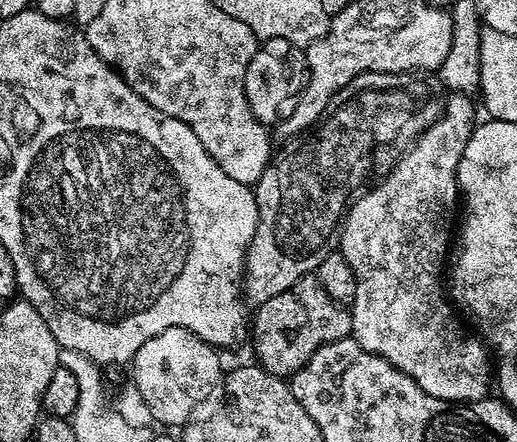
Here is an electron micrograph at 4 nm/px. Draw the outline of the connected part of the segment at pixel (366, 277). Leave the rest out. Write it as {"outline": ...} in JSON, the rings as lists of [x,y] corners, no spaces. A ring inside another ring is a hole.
{"outline":[[[452,92],[448,96],[440,117],[397,158],[396,165],[381,177],[385,178],[369,194],[362,195],[357,202],[355,199],[347,207],[338,230],[338,252],[346,256],[346,264],[354,268],[356,281],[356,295],[350,304],[351,337],[366,348],[366,352],[382,356],[394,364],[394,368],[413,378],[422,392],[455,404],[477,402],[489,393],[490,354],[485,343],[475,333],[468,334],[467,328],[456,319],[457,311],[446,293],[445,283],[444,286],[440,283],[440,273],[446,270],[444,257],[450,254],[448,237],[454,234],[452,213],[456,210],[456,198],[458,202],[458,164],[477,121],[472,98],[467,93]]]}

